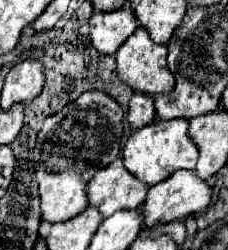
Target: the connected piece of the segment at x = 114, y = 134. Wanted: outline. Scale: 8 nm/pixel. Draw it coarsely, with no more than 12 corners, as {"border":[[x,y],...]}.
{"border":[[93,89],[33,149],[41,219],[85,211],[121,153],[121,105]]}

